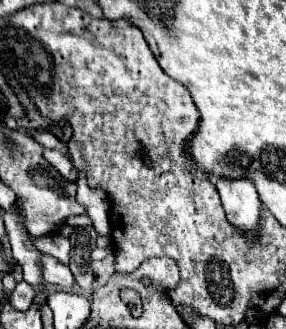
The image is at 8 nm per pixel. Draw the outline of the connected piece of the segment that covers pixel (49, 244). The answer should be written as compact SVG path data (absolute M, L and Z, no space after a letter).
M62 235L58 237L43 236L39 238L31 236L31 240L39 251L57 258L65 265L69 265L71 245L67 238Z

